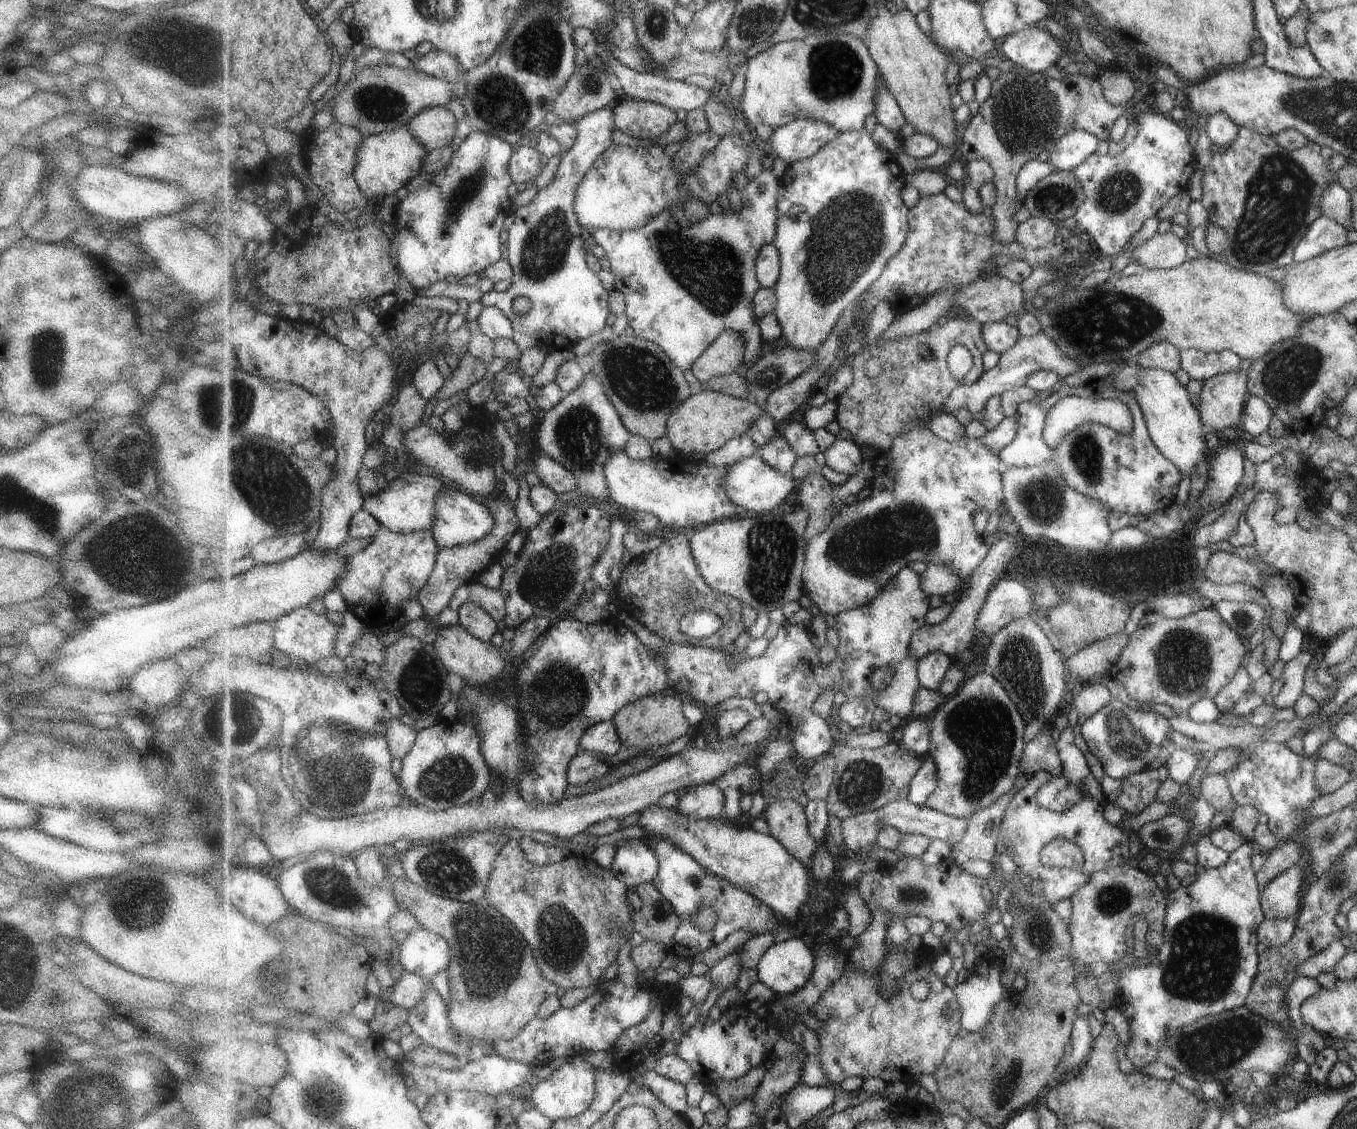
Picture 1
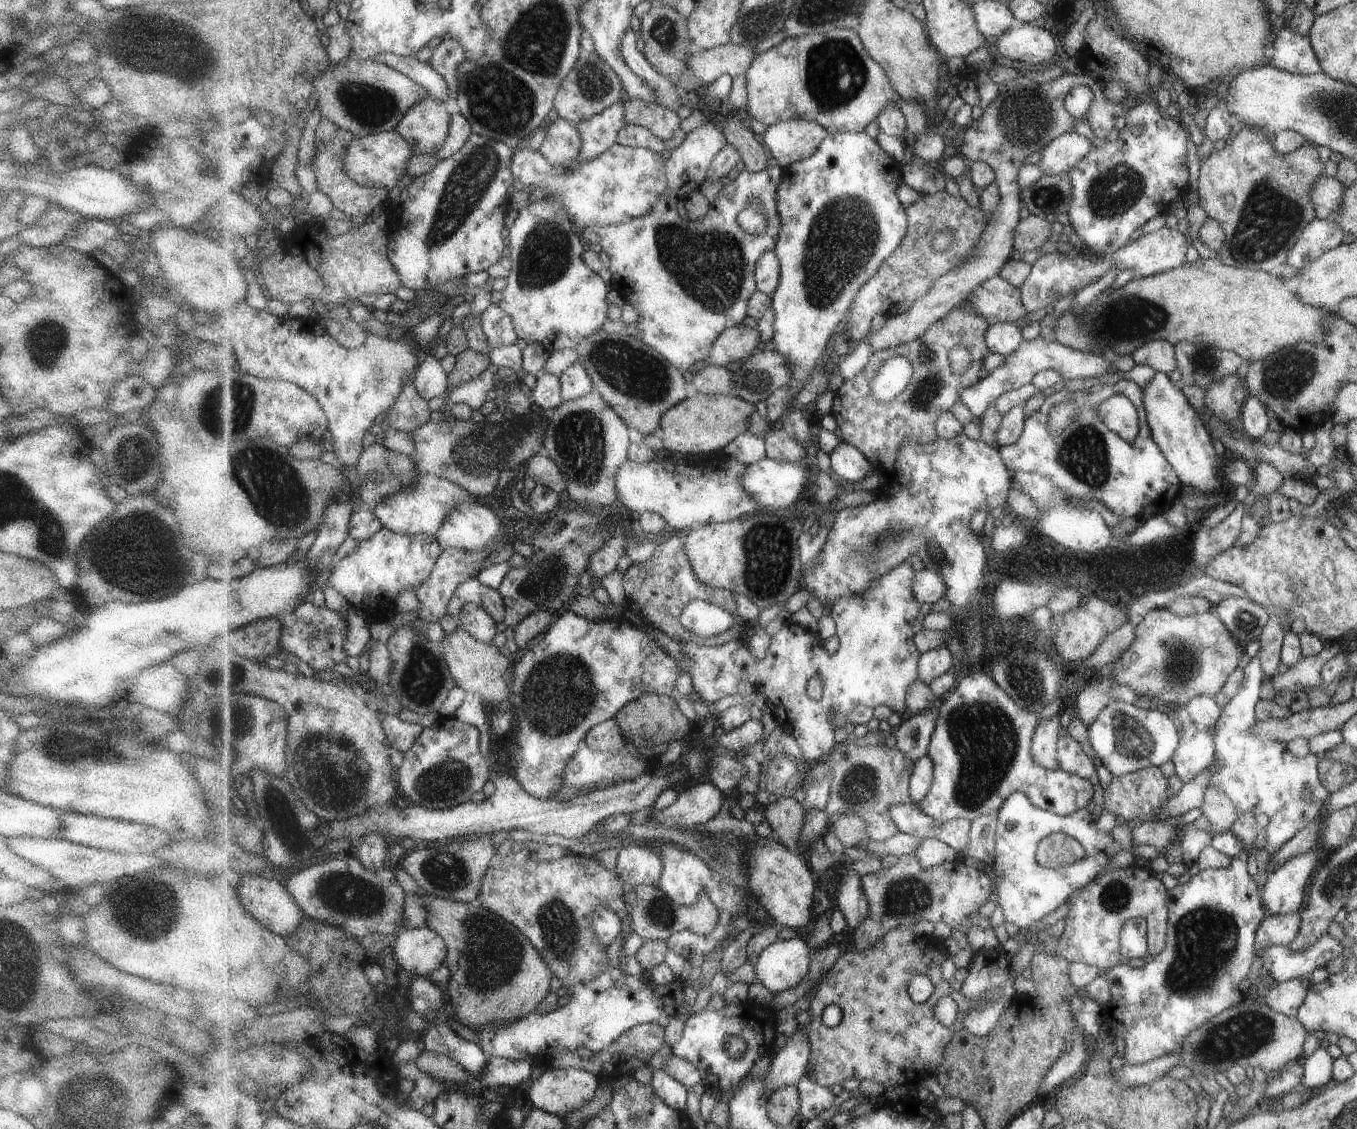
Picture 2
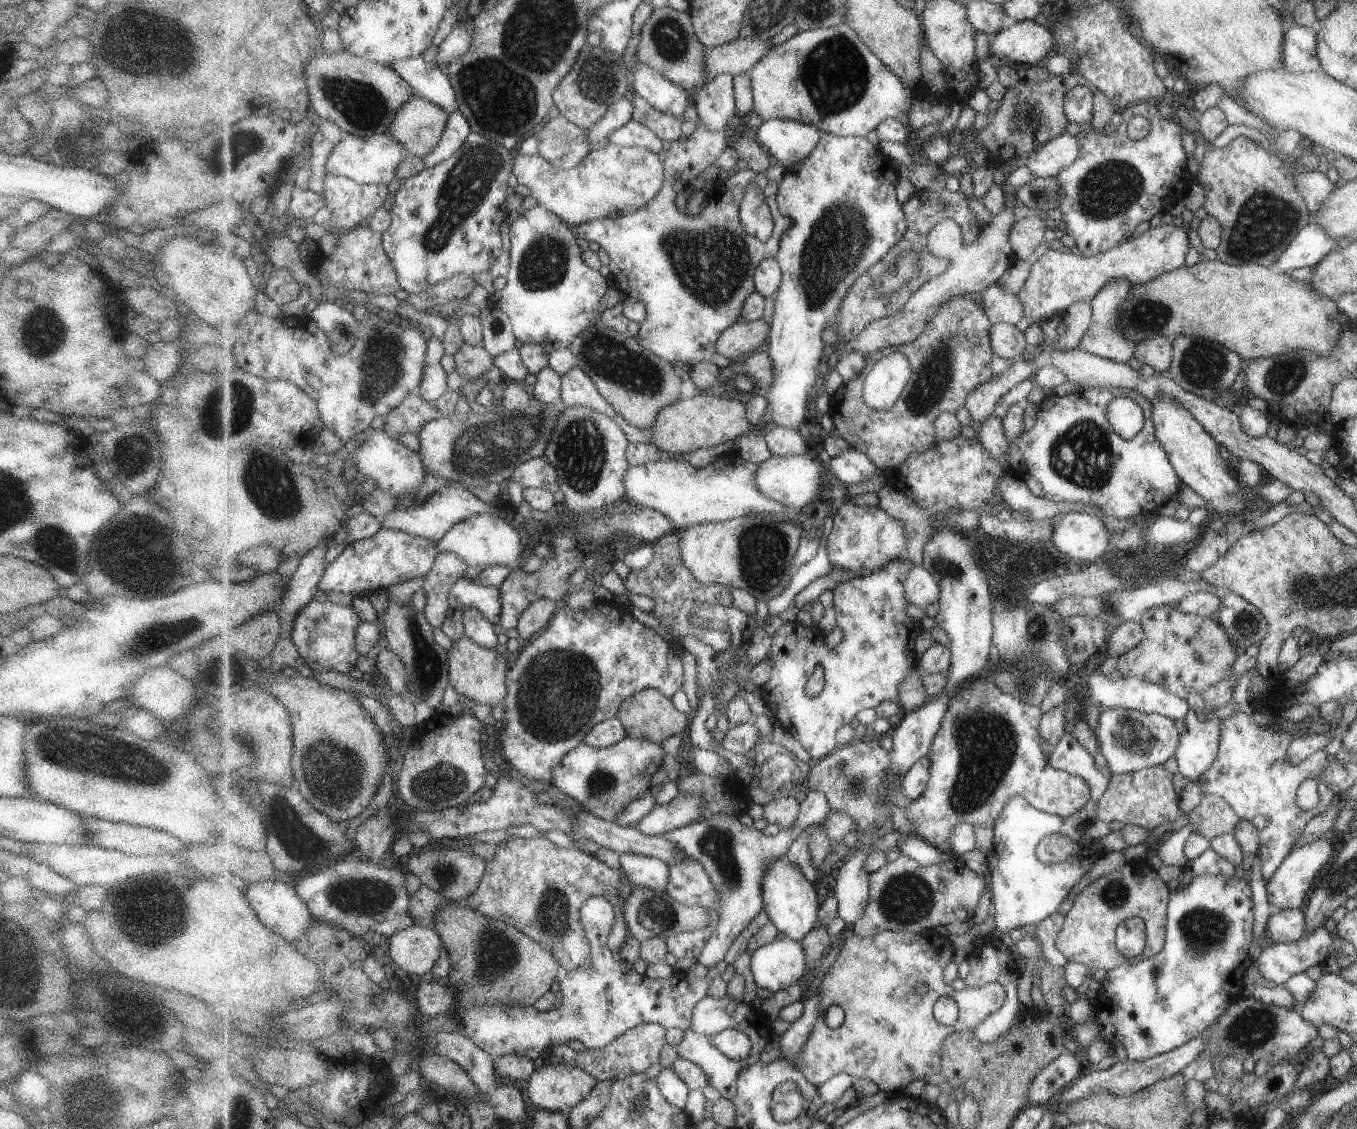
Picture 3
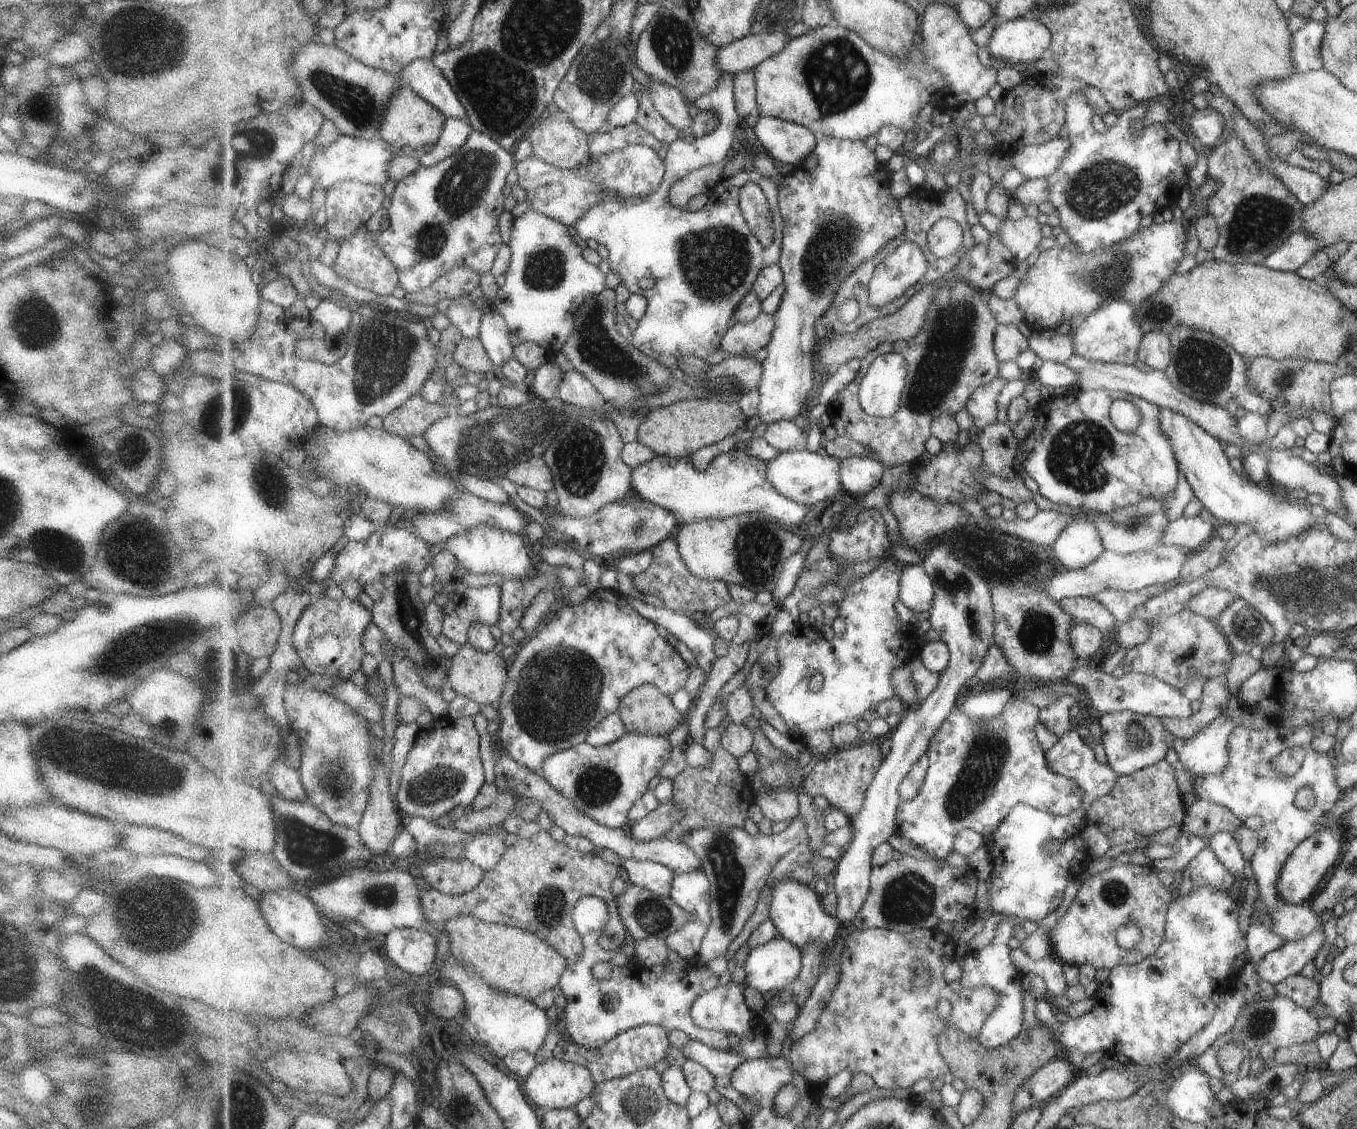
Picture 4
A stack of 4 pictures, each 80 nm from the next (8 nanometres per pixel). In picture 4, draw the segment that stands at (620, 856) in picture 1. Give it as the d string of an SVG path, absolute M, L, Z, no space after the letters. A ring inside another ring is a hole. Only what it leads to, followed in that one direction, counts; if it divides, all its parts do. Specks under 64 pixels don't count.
M624 859L621 862L624 875L633 885L639 885L660 895L669 895L676 872L664 864L652 860Z

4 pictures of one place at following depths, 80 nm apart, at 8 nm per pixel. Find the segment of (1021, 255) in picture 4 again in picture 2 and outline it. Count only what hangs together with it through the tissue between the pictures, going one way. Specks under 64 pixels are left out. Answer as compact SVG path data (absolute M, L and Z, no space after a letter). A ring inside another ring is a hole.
M1030 214L1023 219L1022 222L1019 222L1015 232L1014 250L1027 254L1040 249L1045 242L1053 240L1051 234L1054 233L1051 230L1051 223L1051 218L1036 216L1035 214Z

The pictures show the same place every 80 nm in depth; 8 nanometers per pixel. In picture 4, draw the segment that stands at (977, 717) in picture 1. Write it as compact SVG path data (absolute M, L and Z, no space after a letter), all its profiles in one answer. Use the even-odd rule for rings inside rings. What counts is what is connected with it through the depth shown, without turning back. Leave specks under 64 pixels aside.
M1016 695L1005 710L996 717L975 720L968 714L953 709L930 742L928 755L930 768L921 792L910 801L902 801L897 814L897 833L931 853L935 859L945 861L953 852L954 842L963 829L970 828L982 835L993 833L1011 809L1019 802L1040 811L1071 817L1083 808L1084 790L1073 779L1054 771L1047 762L1046 750L1039 742L1036 731L1041 709Z

